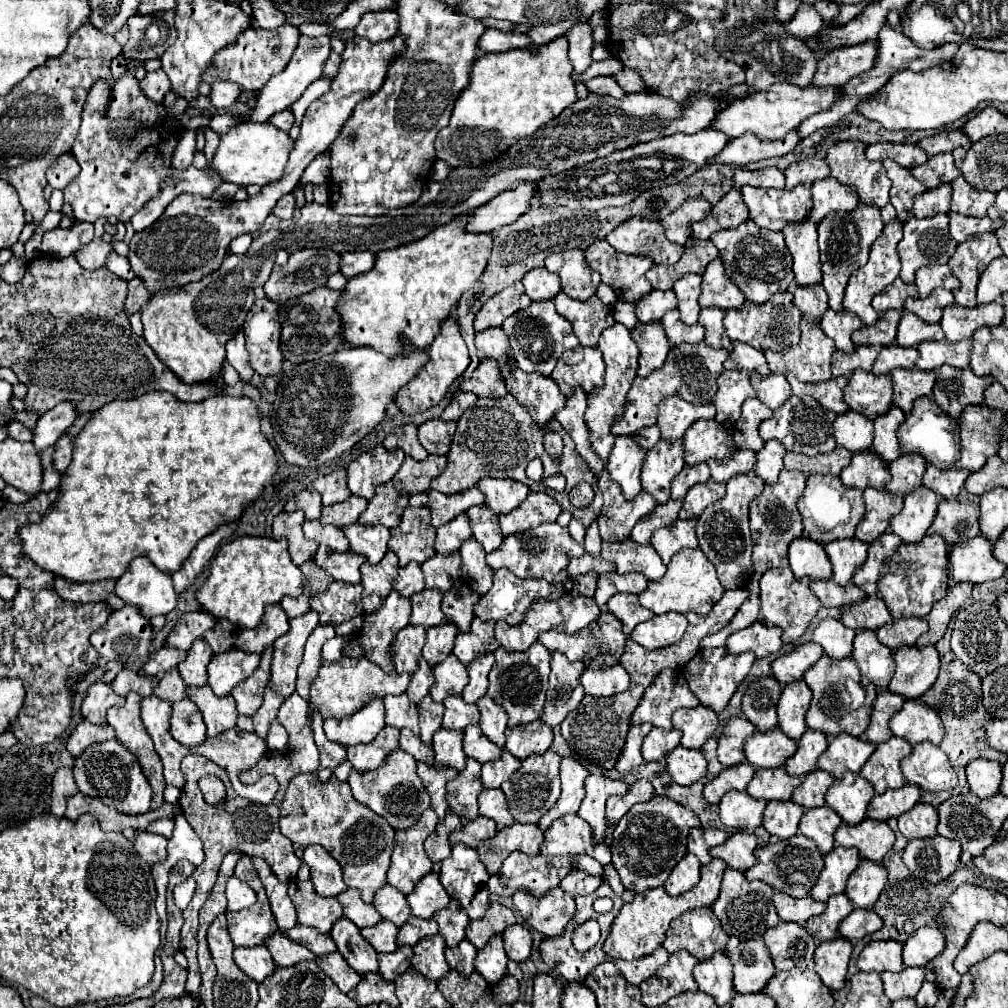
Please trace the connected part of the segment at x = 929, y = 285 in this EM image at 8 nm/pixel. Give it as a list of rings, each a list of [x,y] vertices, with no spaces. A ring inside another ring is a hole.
[[[932,265],[932,267],[924,267],[920,269],[920,273],[916,273],[916,287],[920,291],[920,299],[926,299],[932,291],[936,289],[948,289],[954,291],[960,287],[960,281],[950,275],[950,267],[948,265]]]

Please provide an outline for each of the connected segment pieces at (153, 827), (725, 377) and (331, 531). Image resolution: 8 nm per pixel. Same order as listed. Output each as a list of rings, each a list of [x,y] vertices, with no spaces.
[[[158,819],[158,821],[152,821],[152,823],[148,825],[146,831],[150,831],[150,833],[158,833],[158,835],[170,839],[172,829],[174,829],[174,821],[172,821],[172,819]]]
[[[724,371],[718,377],[718,393],[714,397],[716,421],[724,427],[732,427],[740,417],[740,407],[746,399],[756,397],[750,385],[750,377],[744,371]]]
[[[304,521],[304,535],[306,539],[312,539],[320,545],[326,545],[330,549],[336,549],[340,553],[348,551],[348,539],[344,537],[342,529],[334,527],[334,525],[322,525],[320,521]]]

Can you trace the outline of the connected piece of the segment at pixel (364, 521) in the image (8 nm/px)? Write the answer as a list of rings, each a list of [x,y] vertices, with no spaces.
[[[388,481],[388,485],[380,485],[380,489],[376,489],[376,497],[368,503],[366,511],[360,515],[358,523],[360,525],[384,525],[388,529],[400,525],[402,519],[402,511],[408,505],[408,495],[400,495],[392,483]]]

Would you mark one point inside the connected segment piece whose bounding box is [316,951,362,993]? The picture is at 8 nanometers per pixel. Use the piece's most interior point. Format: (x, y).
(334, 965)

